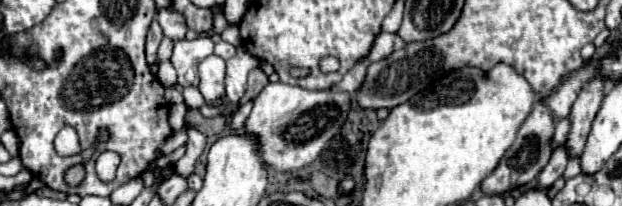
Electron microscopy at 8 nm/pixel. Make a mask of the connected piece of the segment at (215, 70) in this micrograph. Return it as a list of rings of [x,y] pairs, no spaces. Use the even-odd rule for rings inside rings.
[[[212,54],[198,66],[200,84],[198,90],[204,96],[208,106],[220,106],[224,102],[224,76],[226,76],[226,60]]]

